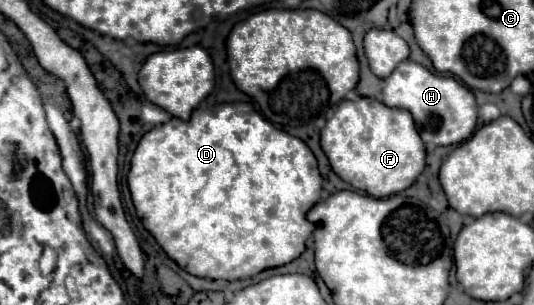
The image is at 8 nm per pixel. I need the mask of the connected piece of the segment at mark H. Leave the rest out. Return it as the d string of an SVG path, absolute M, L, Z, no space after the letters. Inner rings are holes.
M406 59L396 71L384 79L382 103L388 107L400 107L412 113L416 129L424 143L432 145L456 145L472 137L478 123L478 105L474 93L458 83L450 75L428 71L424 65Z

